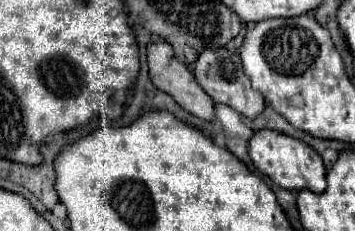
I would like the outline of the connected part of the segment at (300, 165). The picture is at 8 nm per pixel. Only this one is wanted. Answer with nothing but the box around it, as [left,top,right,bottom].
[249,130,327,194]

